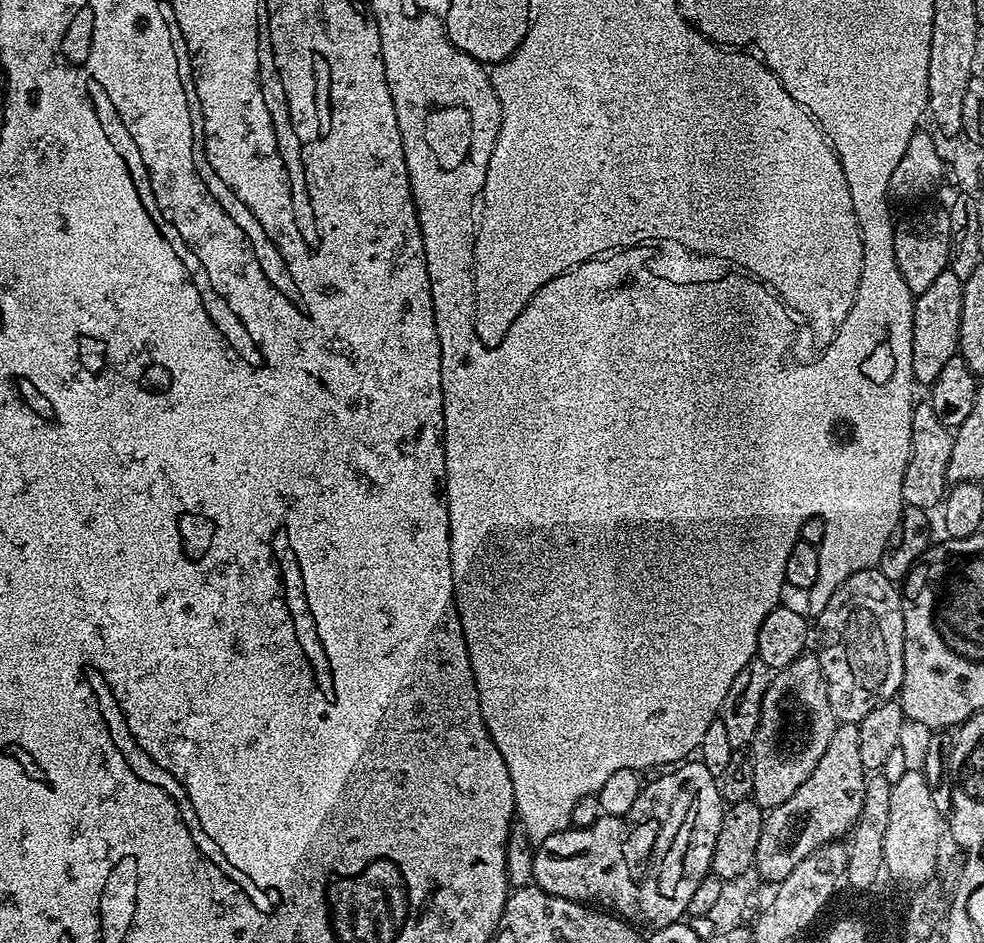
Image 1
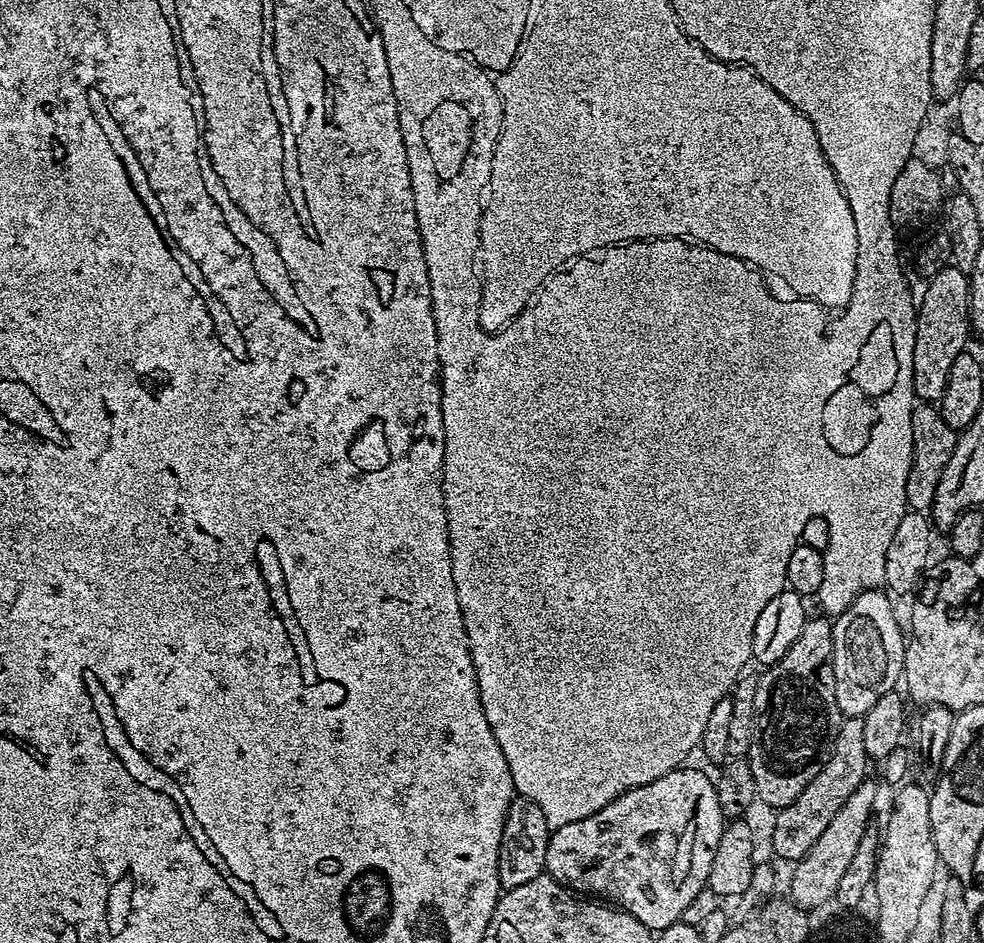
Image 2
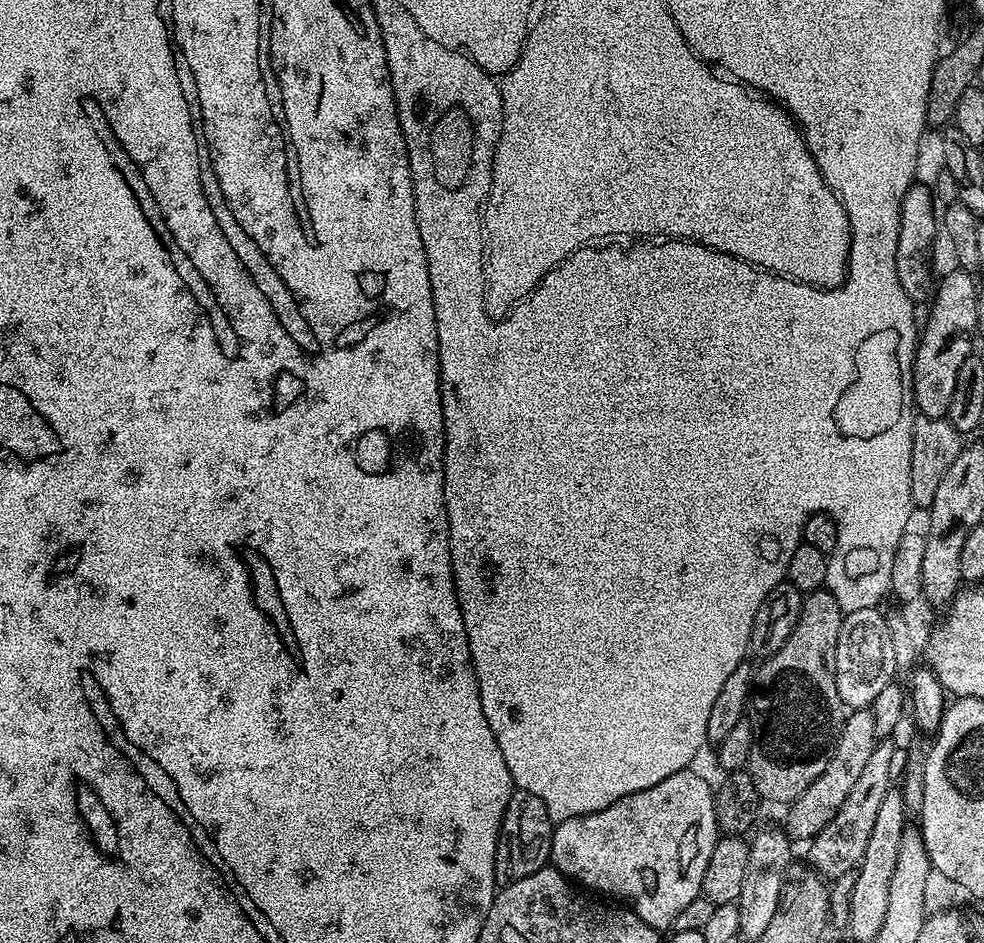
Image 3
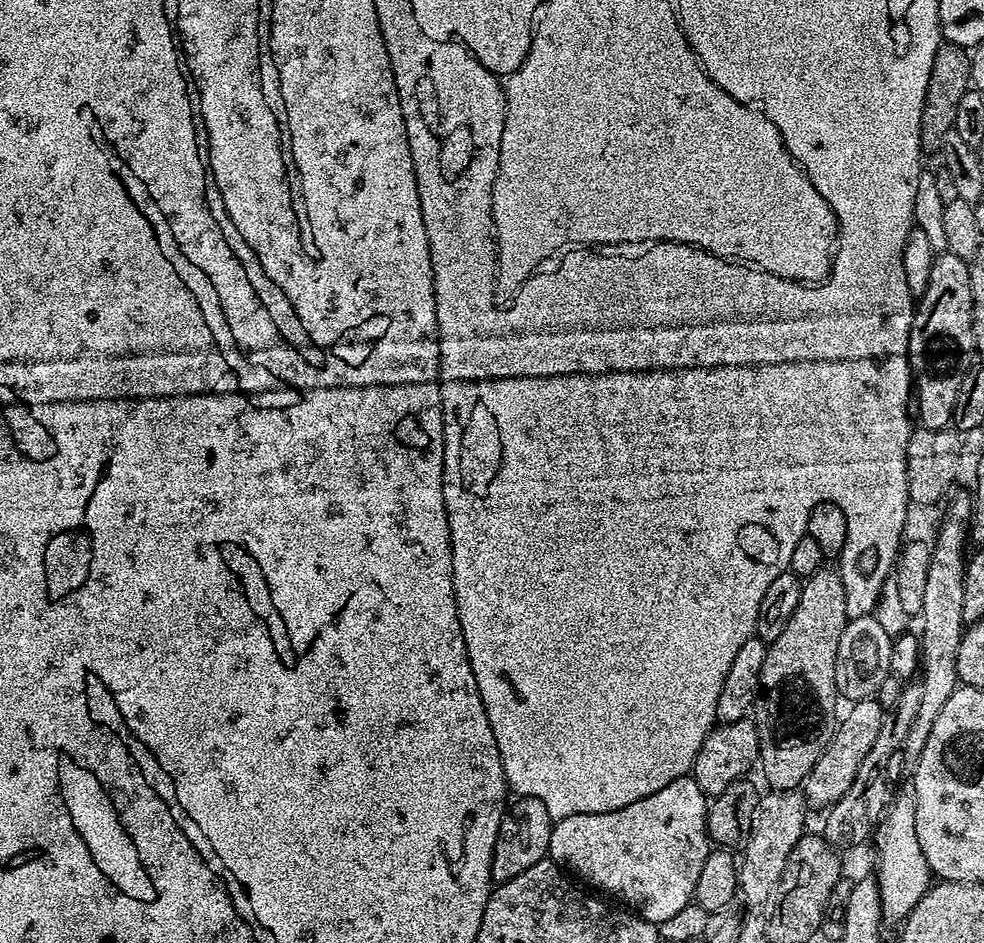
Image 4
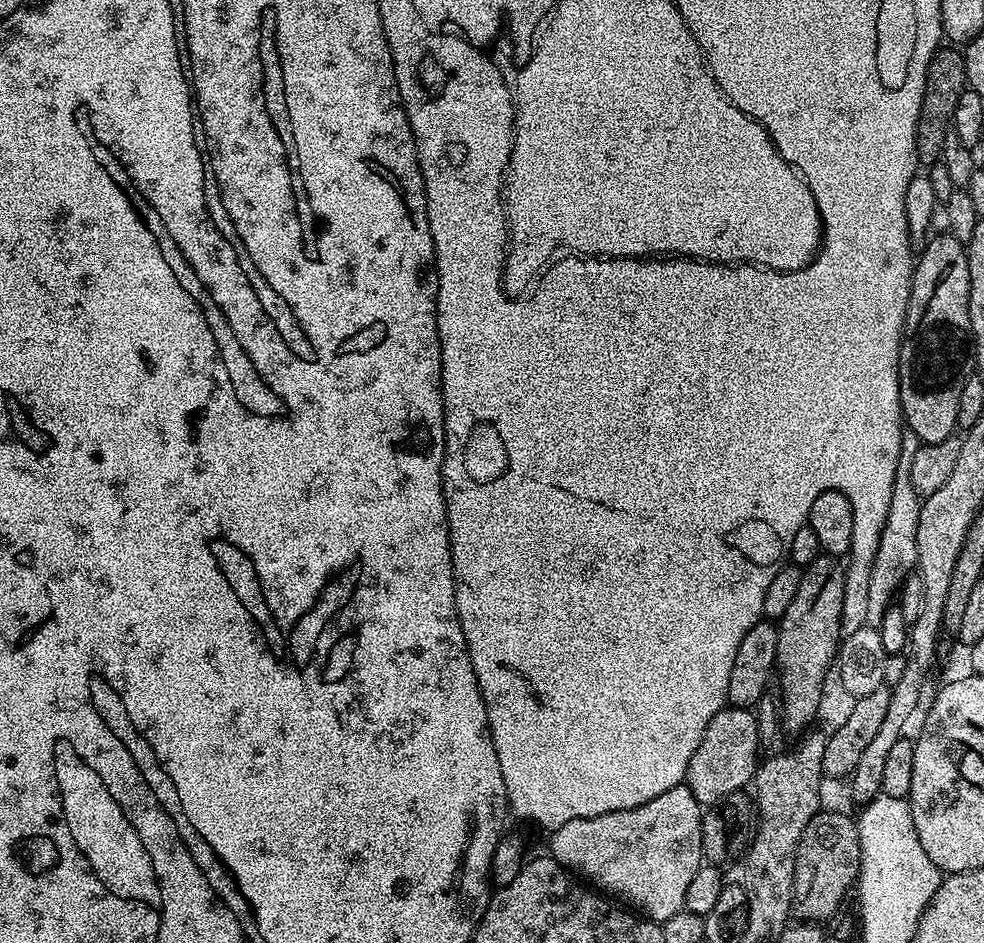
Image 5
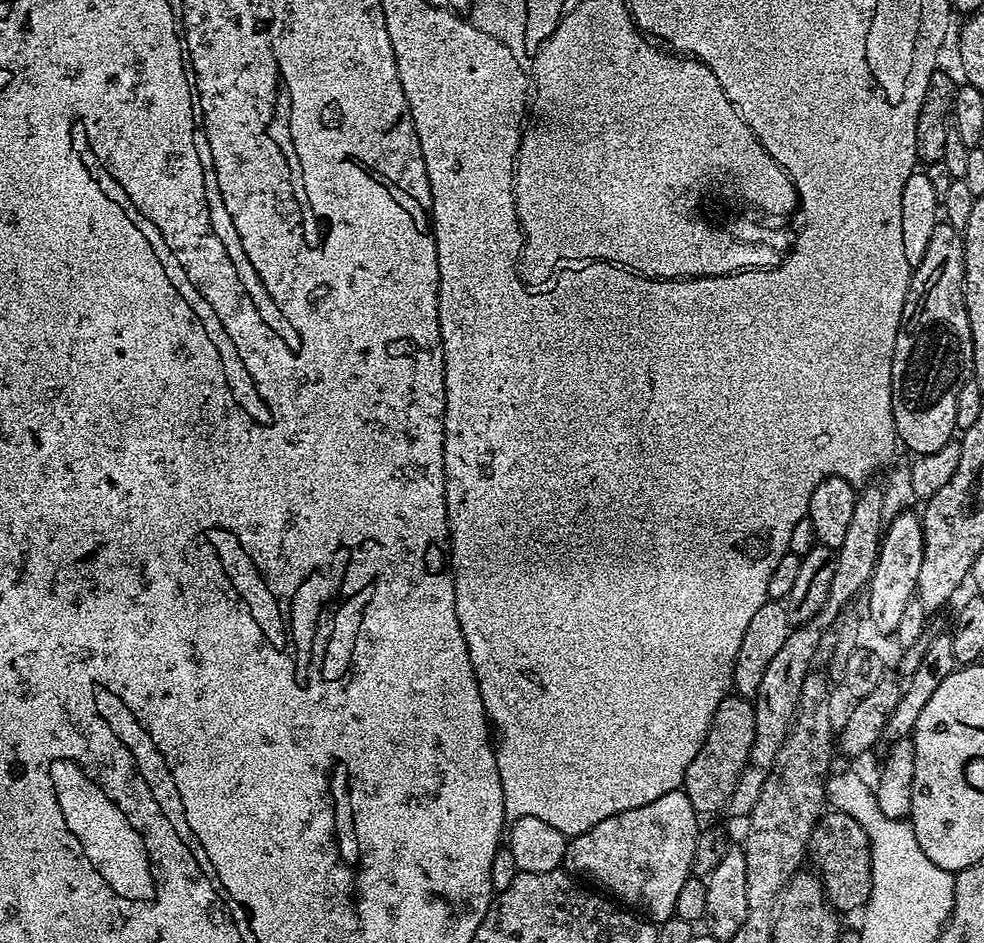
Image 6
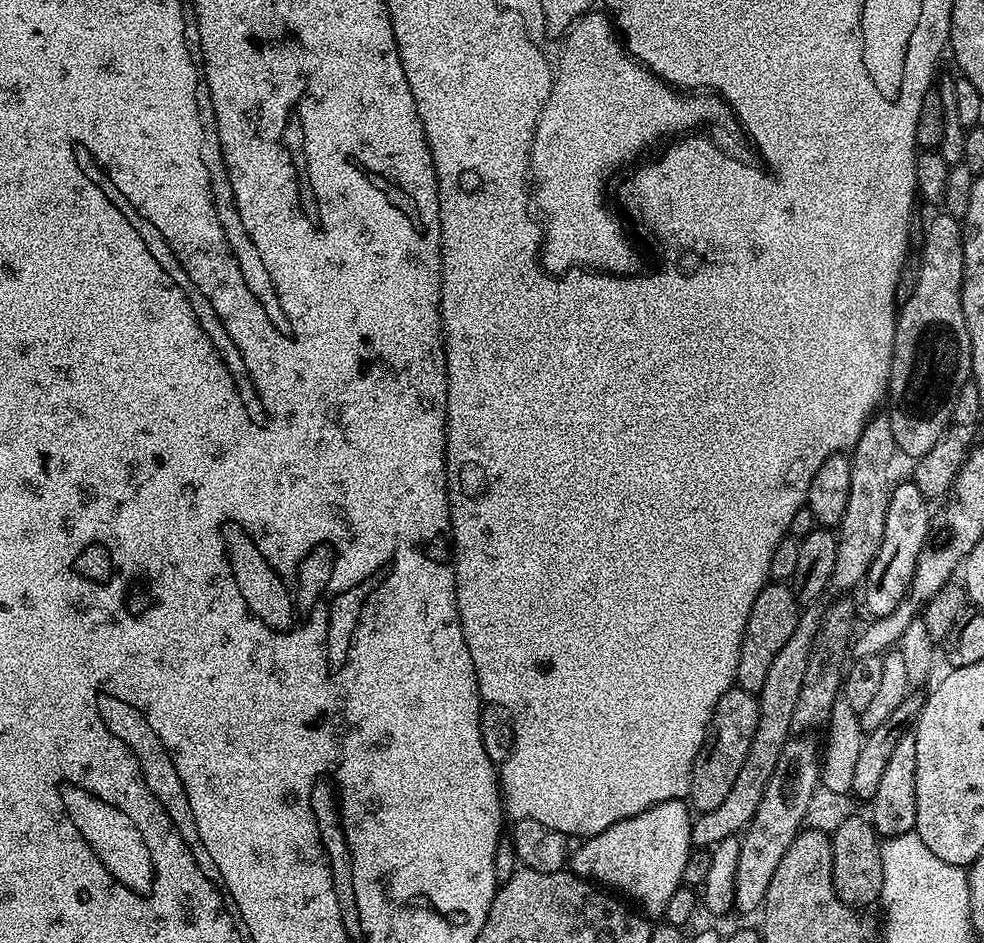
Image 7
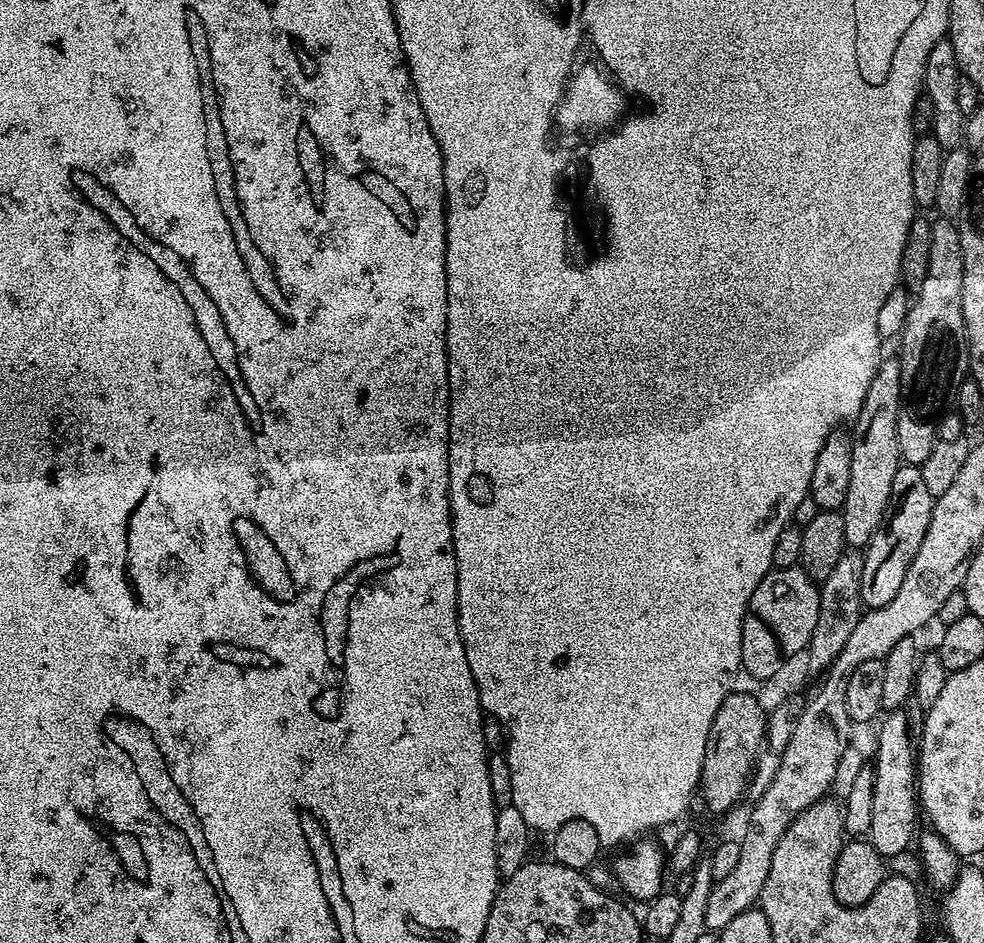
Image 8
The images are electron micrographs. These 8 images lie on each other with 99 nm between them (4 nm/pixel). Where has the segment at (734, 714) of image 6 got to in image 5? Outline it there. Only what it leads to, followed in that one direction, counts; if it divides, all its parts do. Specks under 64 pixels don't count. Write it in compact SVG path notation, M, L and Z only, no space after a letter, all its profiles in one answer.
M725 706L718 714L714 714L714 718L710 718L706 726L706 734L702 734L702 742L698 742L698 750L694 750L694 758L690 758L690 766L684 775L697 802L701 806L711 806L719 800L725 800L730 794L747 789L753 783L758 761L761 759L760 747L760 731L756 713L752 708Z

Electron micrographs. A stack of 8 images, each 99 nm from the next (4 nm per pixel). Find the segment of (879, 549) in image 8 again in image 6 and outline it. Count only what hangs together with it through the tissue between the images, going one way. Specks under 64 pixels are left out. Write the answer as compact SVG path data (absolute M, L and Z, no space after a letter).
M900 512L887 521L880 542L880 553L874 566L874 574L868 579L868 620L880 632L895 633L906 605L914 599L918 570L922 570L924 549L924 525L921 517L912 512Z

